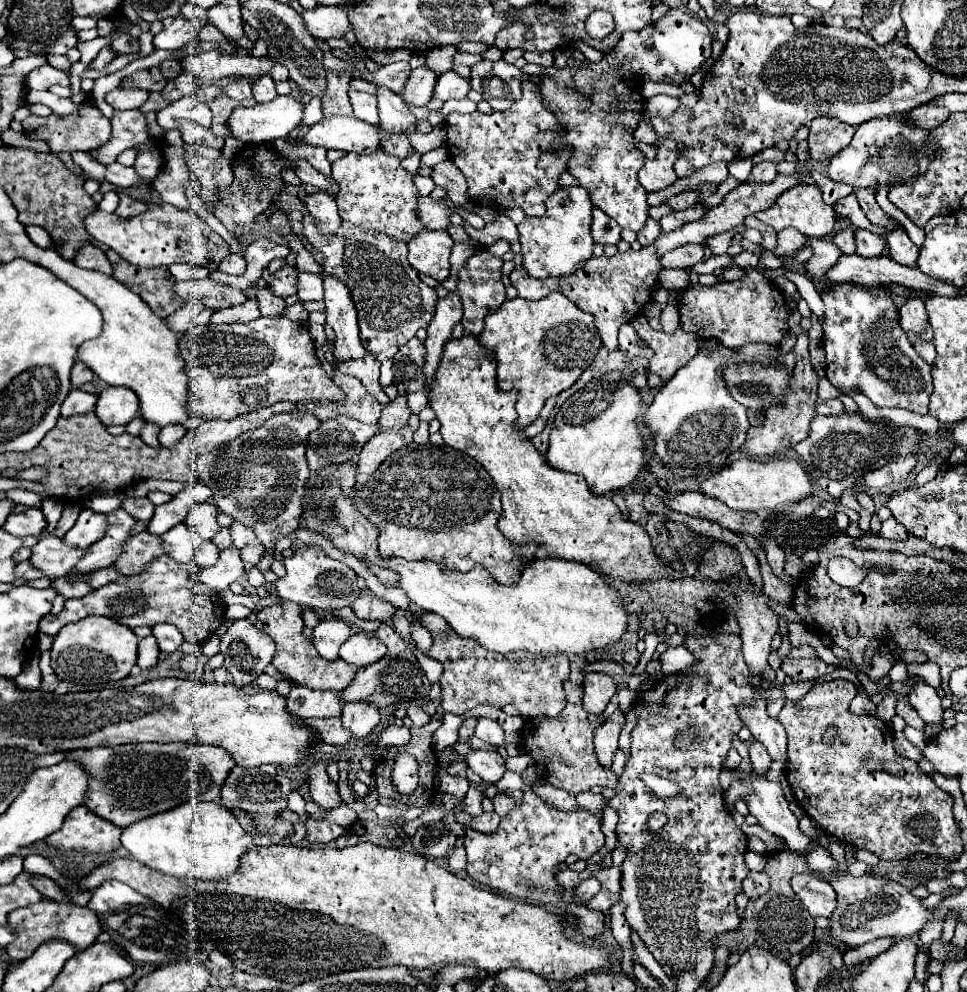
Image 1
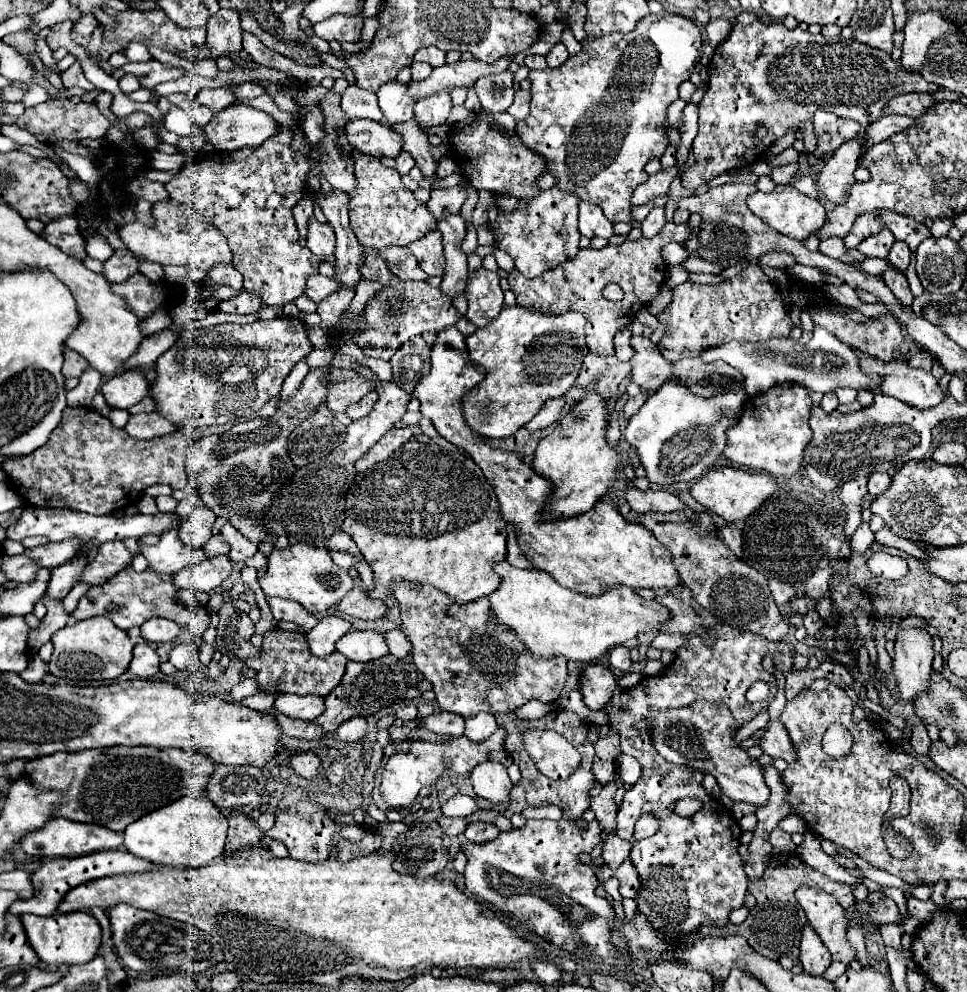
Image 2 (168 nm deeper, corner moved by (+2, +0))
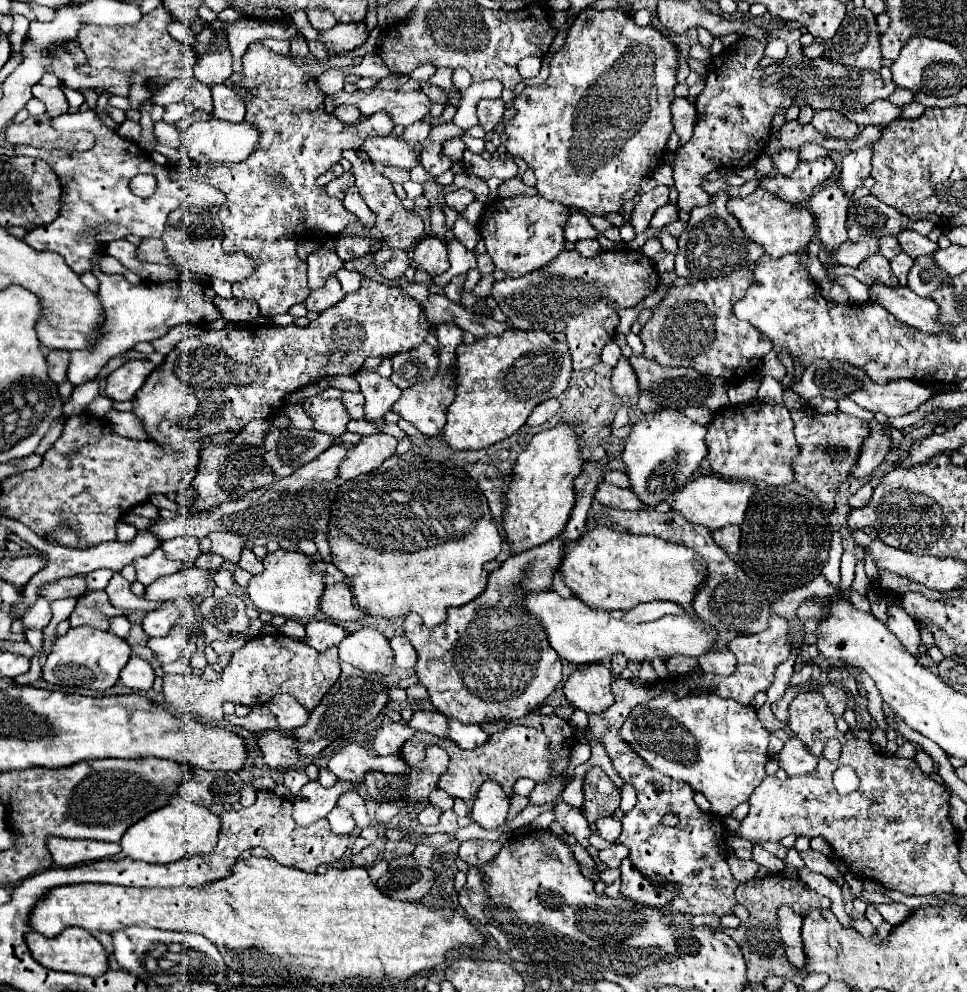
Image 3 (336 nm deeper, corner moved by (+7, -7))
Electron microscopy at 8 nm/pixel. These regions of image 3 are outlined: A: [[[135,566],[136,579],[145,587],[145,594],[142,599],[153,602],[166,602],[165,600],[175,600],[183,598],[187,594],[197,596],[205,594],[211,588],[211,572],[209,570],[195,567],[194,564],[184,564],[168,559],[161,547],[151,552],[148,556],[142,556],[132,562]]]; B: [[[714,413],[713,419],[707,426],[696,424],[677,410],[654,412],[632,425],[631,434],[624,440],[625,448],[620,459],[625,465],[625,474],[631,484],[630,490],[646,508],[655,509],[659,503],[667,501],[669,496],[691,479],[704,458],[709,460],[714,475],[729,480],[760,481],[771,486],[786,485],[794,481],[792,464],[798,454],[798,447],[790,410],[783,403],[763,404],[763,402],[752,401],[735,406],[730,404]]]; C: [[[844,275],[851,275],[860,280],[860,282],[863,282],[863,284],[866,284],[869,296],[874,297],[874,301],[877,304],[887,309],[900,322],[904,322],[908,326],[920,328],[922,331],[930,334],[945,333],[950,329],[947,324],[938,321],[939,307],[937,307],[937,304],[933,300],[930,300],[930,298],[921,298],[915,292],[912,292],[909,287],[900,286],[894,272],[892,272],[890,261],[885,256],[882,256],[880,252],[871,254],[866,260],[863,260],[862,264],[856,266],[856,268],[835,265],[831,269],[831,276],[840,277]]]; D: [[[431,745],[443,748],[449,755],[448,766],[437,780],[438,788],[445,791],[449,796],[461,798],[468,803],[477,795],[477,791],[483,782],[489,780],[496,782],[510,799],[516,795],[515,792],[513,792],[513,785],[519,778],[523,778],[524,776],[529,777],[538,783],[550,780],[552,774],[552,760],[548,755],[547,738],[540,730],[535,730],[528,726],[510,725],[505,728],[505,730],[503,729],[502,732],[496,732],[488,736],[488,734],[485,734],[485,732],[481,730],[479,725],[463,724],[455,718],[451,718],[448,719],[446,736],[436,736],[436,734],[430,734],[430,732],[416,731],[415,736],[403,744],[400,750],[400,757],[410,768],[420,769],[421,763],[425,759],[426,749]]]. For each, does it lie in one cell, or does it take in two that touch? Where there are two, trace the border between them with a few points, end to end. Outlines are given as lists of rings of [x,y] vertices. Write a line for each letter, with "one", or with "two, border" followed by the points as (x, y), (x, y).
A: two, border (188, 567), (162, 575), (146, 587)
B: two, border (706, 426), (704, 436), (706, 457)
C: two, border (899, 286), (890, 287), (880, 281), (875, 281), (867, 287)
D: two, border (446, 734), (463, 749), (476, 747), (488, 736)

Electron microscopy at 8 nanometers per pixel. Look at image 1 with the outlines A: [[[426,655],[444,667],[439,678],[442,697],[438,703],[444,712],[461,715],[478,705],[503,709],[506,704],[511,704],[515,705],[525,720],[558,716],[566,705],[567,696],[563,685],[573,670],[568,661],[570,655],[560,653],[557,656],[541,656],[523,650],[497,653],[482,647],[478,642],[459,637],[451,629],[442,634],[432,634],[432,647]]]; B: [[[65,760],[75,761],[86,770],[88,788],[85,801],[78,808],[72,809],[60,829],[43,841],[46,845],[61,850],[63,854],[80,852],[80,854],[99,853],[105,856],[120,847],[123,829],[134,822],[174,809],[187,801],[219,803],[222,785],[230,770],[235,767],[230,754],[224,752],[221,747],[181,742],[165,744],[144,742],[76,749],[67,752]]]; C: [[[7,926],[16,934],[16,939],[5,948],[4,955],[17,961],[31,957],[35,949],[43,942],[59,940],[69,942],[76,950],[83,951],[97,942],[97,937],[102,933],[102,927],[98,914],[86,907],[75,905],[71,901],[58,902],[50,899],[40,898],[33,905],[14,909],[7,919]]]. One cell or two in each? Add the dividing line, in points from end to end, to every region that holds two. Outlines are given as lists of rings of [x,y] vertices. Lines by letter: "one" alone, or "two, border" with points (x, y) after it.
A: one
B: two, border (81, 804), (84, 804), (90, 810), (122, 830)
C: one

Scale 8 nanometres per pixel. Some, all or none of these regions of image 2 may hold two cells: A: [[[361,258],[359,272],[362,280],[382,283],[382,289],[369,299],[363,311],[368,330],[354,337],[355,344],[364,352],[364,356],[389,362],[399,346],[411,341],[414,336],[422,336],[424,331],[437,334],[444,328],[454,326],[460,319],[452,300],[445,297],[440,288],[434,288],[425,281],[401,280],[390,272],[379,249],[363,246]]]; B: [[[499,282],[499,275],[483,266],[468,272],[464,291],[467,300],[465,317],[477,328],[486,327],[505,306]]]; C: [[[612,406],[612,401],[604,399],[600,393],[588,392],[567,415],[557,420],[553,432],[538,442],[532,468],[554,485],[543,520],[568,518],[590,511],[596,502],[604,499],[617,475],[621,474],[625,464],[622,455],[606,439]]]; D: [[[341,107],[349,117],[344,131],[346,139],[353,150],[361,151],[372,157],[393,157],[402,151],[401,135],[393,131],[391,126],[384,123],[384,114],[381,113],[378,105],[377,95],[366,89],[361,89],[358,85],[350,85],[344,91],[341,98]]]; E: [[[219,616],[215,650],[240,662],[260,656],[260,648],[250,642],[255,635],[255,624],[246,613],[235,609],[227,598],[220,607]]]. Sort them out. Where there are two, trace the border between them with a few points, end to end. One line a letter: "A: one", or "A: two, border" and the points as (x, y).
A: one
B: one
C: one
D: two, border (349, 120), (364, 118), (383, 122)
E: one

